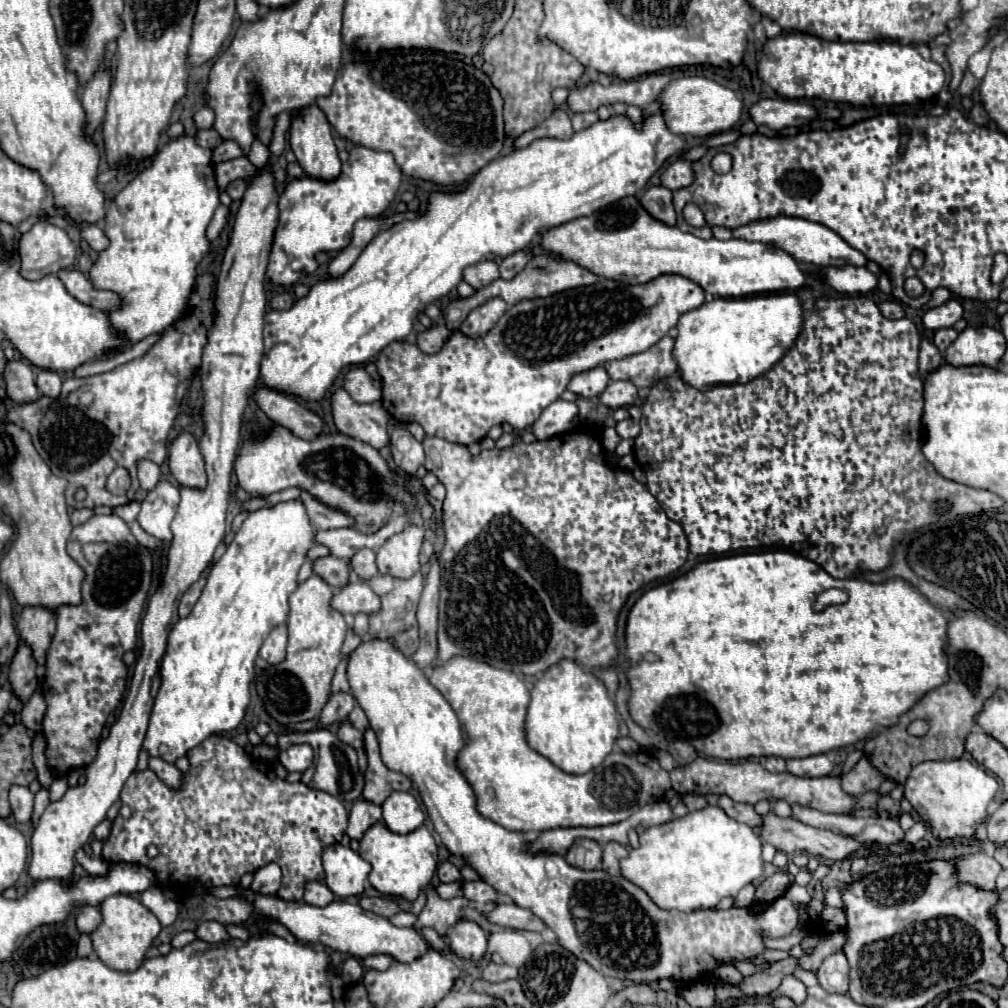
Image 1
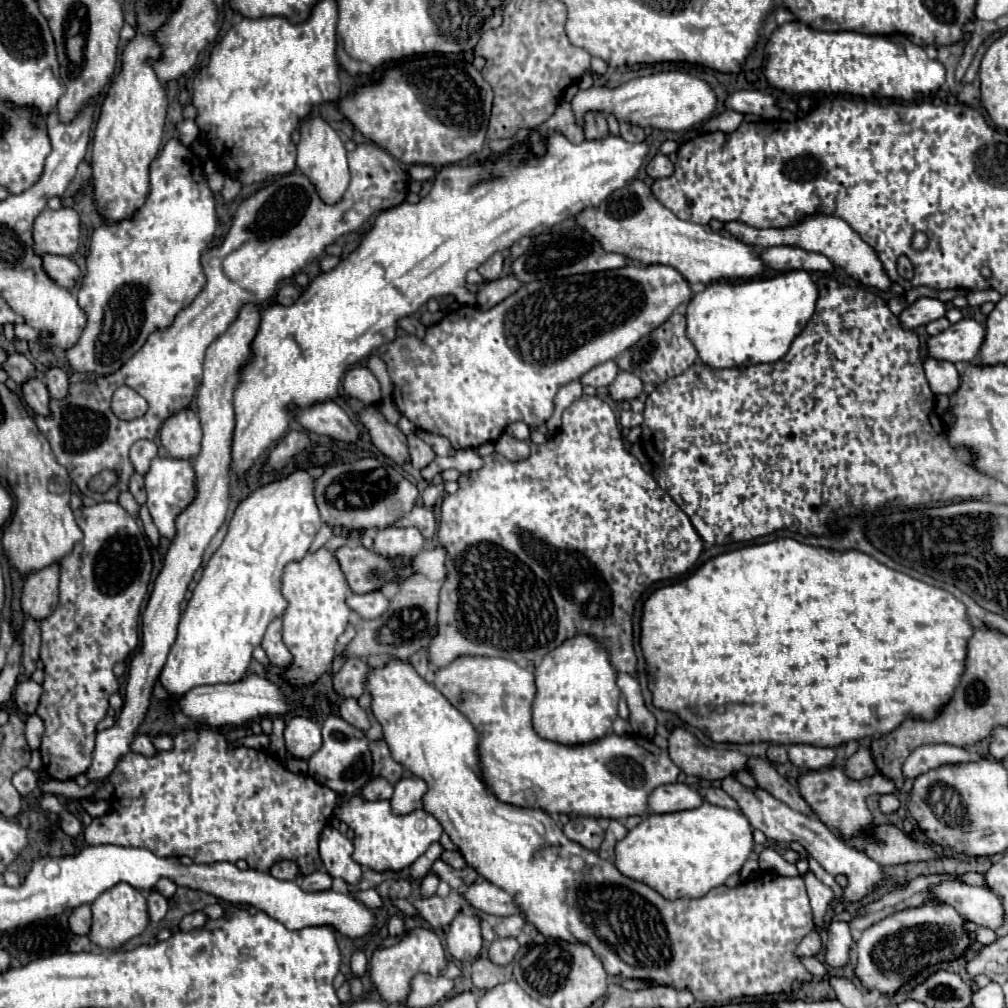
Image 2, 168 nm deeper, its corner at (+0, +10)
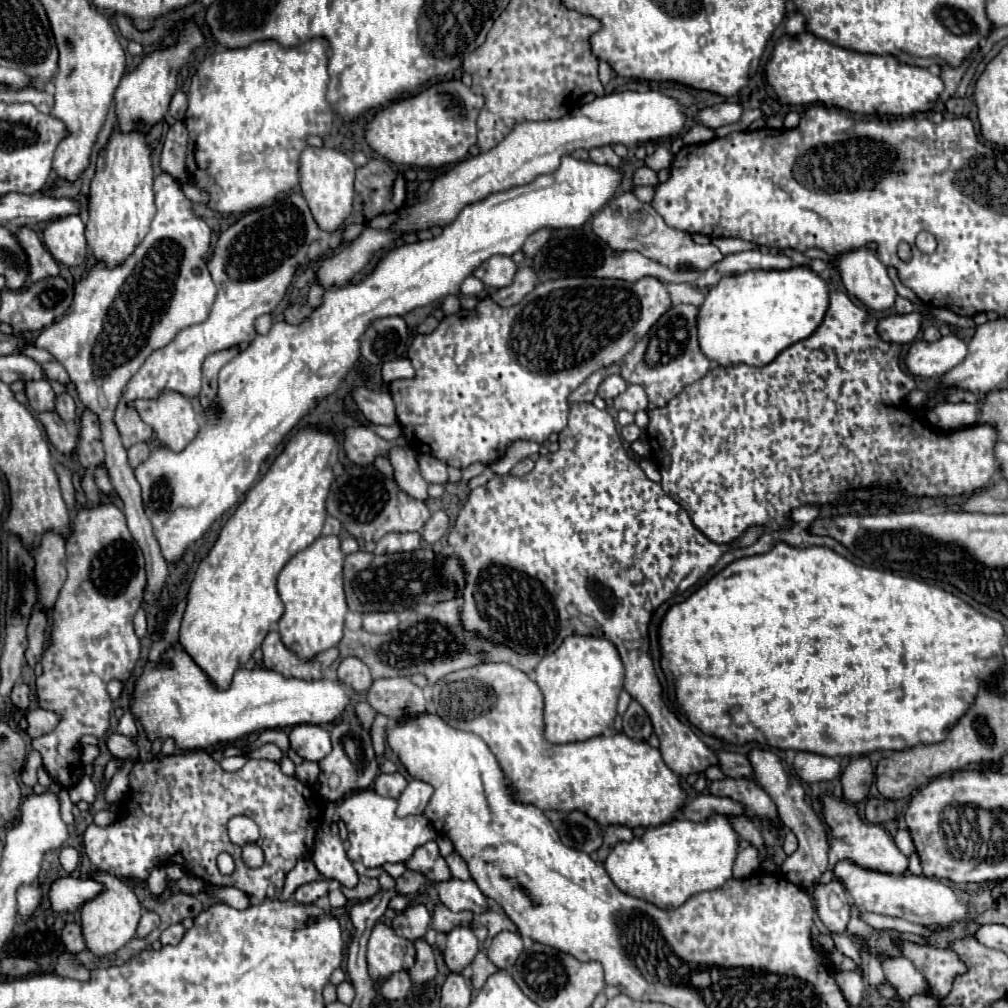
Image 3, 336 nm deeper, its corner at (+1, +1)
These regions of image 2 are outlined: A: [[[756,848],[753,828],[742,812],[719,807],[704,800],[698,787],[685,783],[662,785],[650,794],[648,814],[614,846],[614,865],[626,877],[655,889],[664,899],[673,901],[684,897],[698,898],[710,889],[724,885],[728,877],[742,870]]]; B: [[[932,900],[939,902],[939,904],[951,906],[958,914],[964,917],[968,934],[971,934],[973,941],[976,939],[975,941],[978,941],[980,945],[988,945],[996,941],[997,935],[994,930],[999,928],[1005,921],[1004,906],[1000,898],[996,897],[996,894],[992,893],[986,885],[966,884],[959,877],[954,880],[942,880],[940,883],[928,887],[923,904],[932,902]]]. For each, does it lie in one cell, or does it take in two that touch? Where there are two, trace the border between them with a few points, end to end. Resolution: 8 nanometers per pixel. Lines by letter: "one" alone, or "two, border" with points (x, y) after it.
A: two, border (705, 802), (702, 802), (695, 808), (648, 814)
B: two, border (966, 922), (972, 920), (993, 930)

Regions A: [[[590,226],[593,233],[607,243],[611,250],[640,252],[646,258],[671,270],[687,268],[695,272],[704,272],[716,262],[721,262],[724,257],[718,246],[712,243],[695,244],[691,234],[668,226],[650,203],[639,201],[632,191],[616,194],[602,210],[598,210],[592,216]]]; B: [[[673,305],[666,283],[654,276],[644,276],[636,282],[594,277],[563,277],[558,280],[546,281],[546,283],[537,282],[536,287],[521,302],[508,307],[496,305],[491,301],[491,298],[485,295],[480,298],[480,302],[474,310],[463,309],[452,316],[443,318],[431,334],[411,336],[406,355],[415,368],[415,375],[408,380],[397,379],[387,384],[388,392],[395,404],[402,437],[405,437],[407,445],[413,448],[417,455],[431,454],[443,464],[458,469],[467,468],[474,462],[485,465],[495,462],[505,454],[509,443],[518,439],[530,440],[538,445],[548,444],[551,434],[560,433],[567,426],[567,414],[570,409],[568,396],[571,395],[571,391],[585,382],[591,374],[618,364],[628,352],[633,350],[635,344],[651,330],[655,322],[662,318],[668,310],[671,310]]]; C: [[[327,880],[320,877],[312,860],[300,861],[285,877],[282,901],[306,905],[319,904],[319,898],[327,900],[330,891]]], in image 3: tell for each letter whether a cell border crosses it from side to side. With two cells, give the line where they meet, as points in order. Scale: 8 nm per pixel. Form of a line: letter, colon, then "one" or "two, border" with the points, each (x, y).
A: one
B: one
C: two, border (320, 878), (303, 883), (292, 894), (295, 901)

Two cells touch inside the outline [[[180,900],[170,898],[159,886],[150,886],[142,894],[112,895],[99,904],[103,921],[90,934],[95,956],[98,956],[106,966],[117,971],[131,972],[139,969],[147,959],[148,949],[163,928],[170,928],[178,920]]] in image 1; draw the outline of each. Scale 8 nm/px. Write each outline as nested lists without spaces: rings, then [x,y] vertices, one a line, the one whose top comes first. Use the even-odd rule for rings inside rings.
[[[150,886],[139,896],[141,903],[156,915],[163,928],[170,928],[178,920],[180,900],[166,896],[159,886]]]
[[[124,893],[112,895],[101,901],[99,909],[103,921],[90,934],[94,955],[111,969],[123,972],[136,971],[147,959],[146,953],[160,935],[162,924],[156,915],[141,903],[138,895]]]

